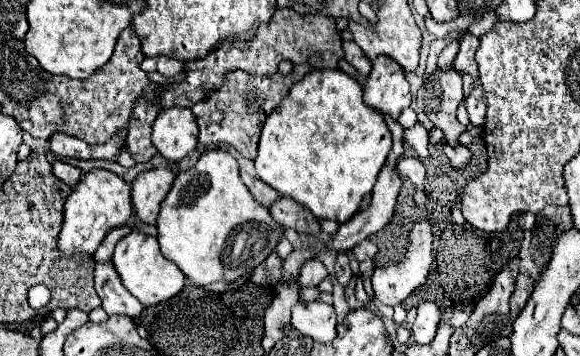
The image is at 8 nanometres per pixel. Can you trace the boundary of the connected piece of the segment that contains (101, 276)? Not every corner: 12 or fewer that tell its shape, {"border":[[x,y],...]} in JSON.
{"border":[[111,261],[95,265],[95,291],[107,315],[135,319],[143,305]]}

